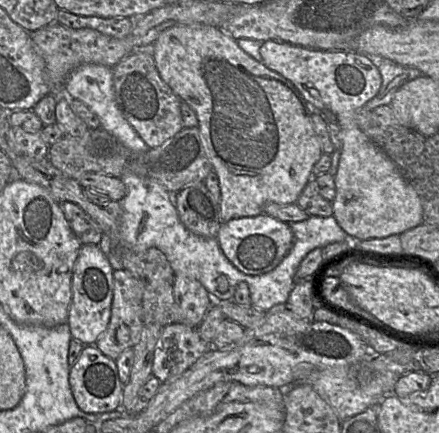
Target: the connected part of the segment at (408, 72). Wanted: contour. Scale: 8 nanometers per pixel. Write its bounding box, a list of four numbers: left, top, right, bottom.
[364,57,423,111]

